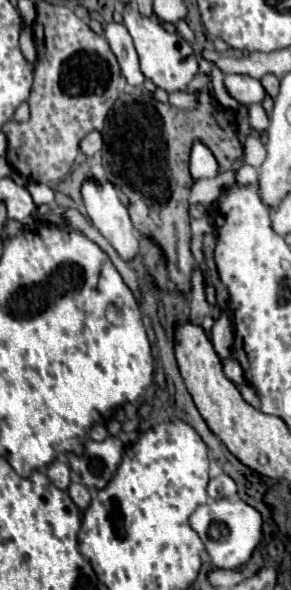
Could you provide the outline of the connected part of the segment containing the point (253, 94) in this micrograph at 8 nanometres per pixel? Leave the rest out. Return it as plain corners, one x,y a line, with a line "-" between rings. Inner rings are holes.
226,75
226,89
242,105
262,103
266,97
262,83
248,75

